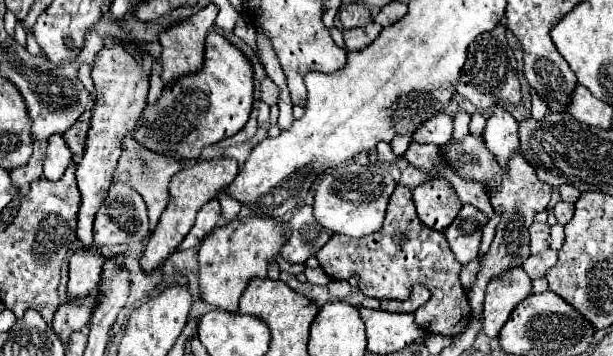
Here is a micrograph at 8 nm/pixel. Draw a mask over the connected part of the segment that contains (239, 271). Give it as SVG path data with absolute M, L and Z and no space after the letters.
M268 217L236 219L226 227L214 229L200 245L200 299L222 311L238 311L238 299L252 277L266 277L270 261L276 261L284 245L284 223Z

